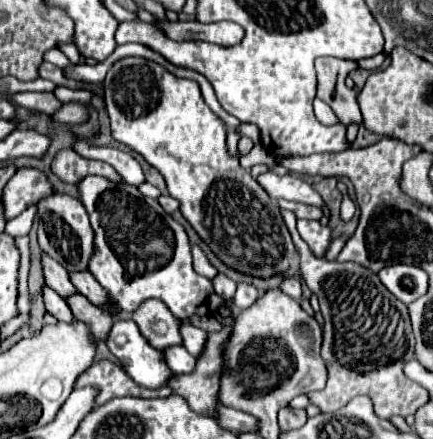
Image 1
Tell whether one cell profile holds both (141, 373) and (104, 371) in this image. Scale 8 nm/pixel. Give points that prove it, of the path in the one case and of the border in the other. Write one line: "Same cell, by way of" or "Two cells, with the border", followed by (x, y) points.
Two cells, with the border (122, 368), (142, 387), (157, 389), (167, 385)

